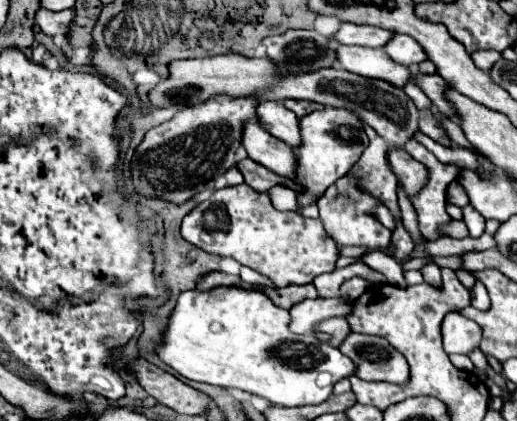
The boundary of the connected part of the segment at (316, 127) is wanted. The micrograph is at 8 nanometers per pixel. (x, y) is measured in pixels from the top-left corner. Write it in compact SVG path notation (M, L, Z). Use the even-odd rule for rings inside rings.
M324 107L320 111L312 111L310 115L300 119L302 145L296 149L298 155L298 179L296 183L304 185L306 191L298 193L298 201L302 207L316 203L318 197L340 177L344 177L350 167L360 159L362 151L368 147L368 137L364 133L362 119L350 109Z

